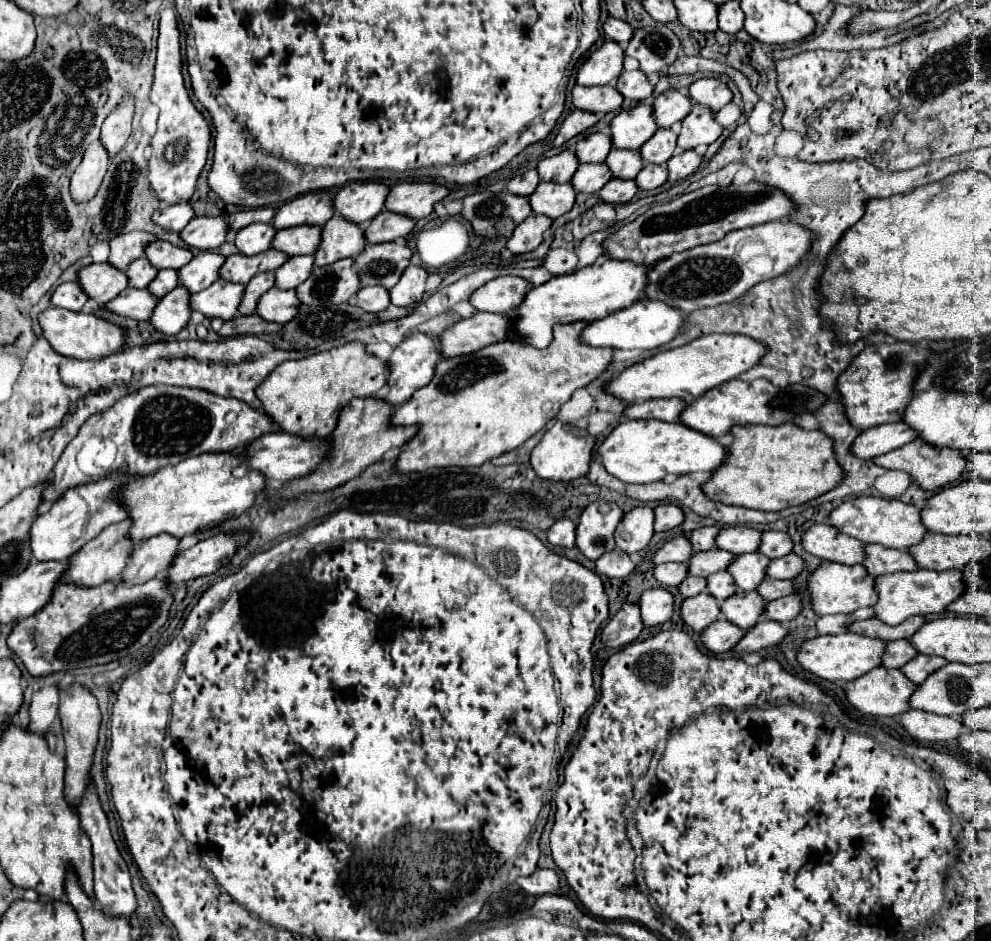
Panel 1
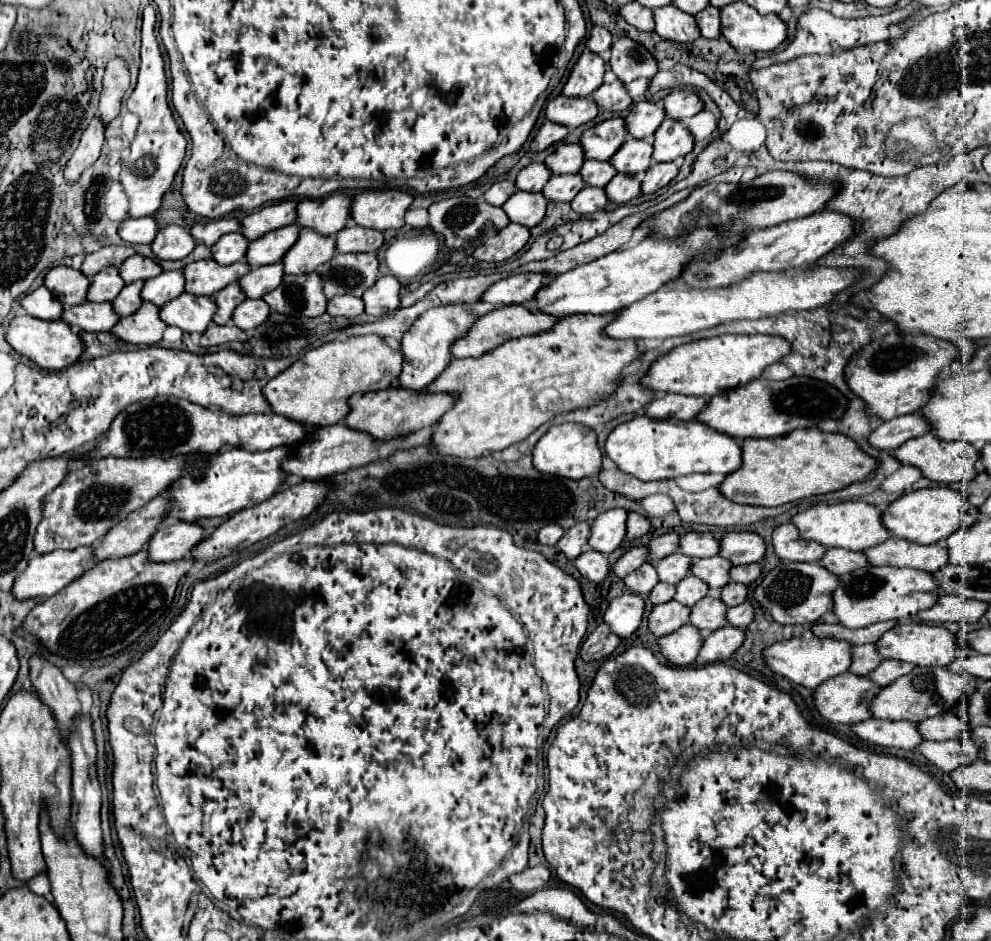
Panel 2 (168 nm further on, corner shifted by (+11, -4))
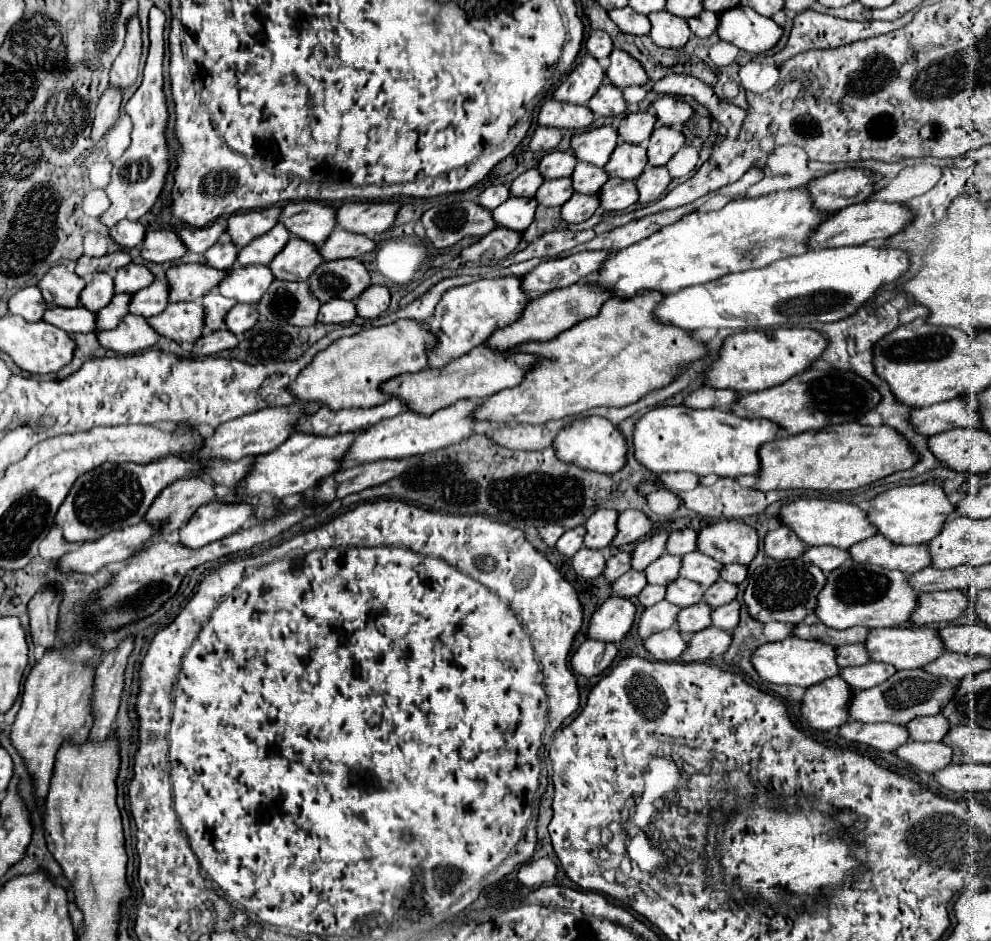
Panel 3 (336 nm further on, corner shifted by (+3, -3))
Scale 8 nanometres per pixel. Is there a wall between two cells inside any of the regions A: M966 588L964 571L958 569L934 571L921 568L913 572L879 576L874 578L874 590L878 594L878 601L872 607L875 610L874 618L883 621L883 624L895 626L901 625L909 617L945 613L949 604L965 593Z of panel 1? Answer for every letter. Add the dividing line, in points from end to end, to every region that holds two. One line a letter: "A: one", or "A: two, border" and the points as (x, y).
A: one

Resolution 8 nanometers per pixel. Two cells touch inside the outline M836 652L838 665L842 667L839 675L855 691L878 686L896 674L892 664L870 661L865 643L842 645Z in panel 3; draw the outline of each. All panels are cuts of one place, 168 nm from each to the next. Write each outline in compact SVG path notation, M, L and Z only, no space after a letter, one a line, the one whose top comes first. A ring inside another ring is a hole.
M865 643L842 645L836 652L838 665L842 668L860 667L870 662Z
M870 661L860 667L842 668L839 675L843 680L846 680L847 684L852 686L853 690L861 691L886 682L896 674L896 671L896 667L892 664Z

